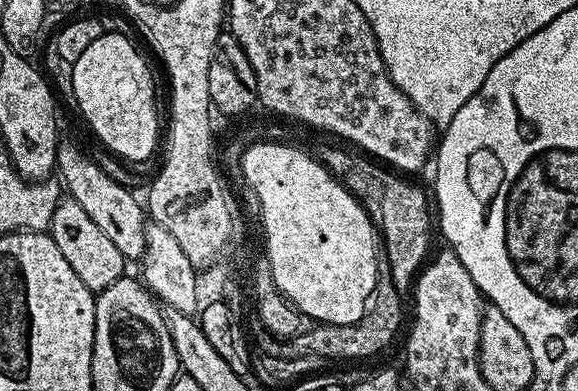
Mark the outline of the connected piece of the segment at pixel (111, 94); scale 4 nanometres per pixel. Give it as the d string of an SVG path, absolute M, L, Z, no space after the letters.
M102 32L99 40L95 40L83 51L83 56L73 63L74 94L72 101L77 102L87 125L93 134L113 154L126 158L129 162L145 162L153 153L158 153L157 118L159 111L155 108L153 89L155 81L145 58L133 47L132 37L114 32Z

